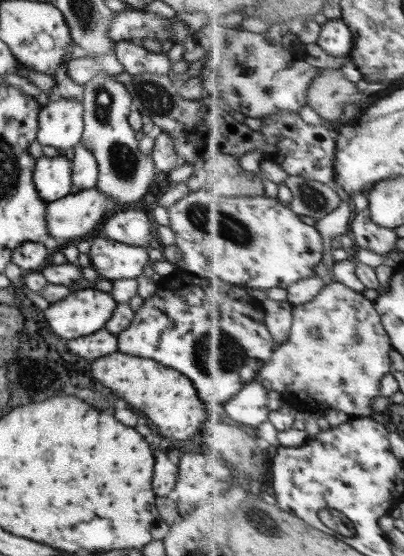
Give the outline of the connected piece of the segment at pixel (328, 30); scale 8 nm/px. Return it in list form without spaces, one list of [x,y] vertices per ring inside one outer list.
[[[328,20],[322,25],[317,44],[332,57],[347,57],[355,45],[353,33],[344,21]]]

